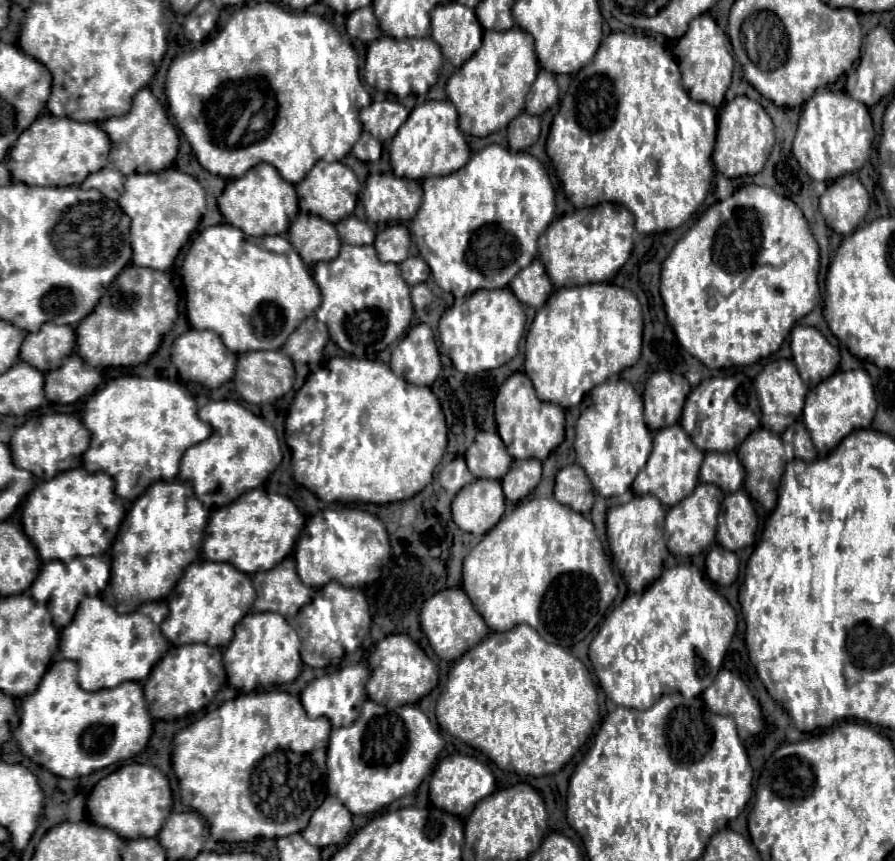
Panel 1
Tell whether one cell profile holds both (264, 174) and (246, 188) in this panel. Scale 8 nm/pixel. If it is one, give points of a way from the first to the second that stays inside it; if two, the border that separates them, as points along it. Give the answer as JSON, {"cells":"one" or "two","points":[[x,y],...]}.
{"cells":"one","points":[[251,175]]}

